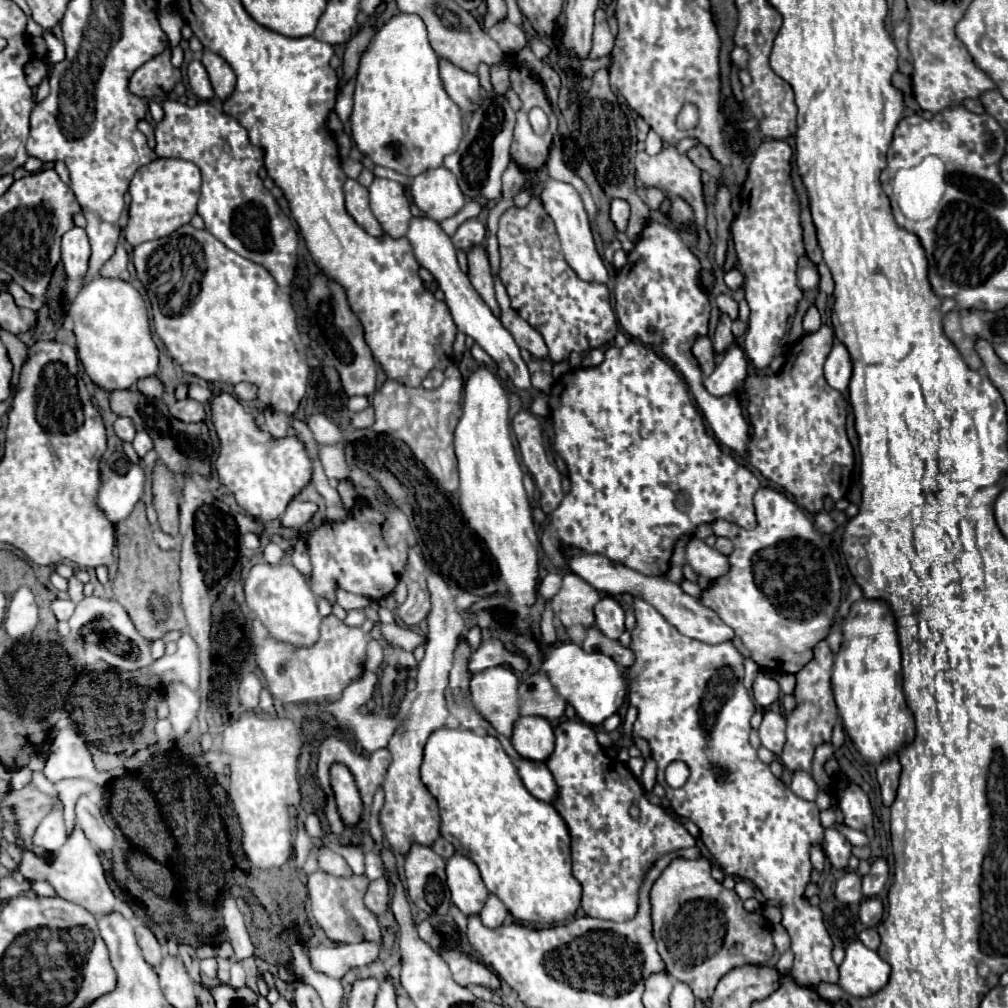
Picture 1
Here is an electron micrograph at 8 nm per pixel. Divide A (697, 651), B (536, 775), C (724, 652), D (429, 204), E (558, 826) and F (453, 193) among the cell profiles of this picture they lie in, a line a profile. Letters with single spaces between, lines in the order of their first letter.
A C
B
D F
E

